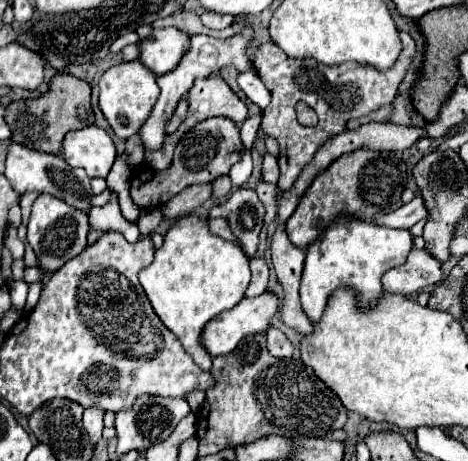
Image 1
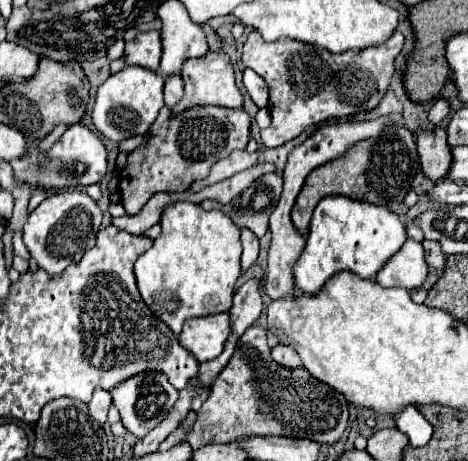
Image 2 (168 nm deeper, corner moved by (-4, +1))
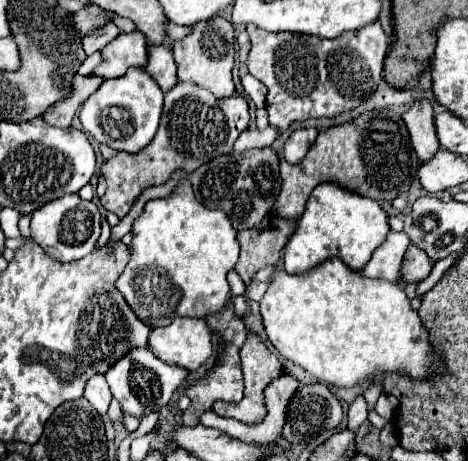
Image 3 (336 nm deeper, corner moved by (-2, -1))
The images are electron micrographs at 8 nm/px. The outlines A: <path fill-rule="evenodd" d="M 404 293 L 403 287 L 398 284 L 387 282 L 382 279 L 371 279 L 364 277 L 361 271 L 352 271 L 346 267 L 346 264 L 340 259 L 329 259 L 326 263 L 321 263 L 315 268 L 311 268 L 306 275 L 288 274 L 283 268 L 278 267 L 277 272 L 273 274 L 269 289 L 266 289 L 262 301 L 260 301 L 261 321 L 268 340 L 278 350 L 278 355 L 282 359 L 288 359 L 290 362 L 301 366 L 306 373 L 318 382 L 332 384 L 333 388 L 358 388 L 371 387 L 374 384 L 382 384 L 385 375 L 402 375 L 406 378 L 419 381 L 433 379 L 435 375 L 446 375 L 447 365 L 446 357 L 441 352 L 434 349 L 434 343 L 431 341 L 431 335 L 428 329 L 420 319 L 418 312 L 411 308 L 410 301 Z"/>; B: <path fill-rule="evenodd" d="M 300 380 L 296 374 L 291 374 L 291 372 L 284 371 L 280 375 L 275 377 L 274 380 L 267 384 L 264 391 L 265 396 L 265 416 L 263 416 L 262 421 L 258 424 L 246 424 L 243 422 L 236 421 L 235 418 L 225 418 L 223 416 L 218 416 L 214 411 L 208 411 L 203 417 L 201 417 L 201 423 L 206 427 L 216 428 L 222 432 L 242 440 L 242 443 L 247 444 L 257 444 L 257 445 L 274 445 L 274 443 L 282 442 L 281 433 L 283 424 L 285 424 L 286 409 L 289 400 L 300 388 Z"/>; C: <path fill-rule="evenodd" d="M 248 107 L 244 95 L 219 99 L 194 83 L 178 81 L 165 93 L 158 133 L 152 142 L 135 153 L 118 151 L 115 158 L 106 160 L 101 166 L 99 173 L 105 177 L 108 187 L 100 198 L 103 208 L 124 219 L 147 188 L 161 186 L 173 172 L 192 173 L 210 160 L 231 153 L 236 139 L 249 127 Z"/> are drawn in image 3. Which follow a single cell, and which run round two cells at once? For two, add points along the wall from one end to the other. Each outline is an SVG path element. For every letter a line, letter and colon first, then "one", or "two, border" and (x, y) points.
A: one
B: one
C: one

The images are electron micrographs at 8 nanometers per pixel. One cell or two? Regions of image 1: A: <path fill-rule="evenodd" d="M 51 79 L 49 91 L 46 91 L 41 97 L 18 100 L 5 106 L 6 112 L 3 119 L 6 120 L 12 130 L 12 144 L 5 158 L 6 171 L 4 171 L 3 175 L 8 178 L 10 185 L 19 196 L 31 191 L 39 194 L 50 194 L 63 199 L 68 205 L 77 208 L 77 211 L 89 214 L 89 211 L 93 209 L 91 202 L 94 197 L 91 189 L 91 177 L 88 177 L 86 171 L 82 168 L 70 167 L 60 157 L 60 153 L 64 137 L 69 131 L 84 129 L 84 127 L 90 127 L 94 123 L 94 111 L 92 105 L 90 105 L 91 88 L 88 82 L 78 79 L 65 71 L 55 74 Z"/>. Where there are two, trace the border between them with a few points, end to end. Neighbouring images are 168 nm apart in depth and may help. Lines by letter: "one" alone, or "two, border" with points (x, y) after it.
A: two, border (12, 144), (18, 143), (28, 148), (59, 156)

